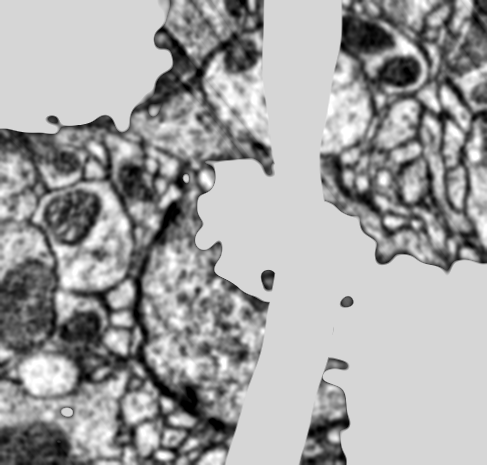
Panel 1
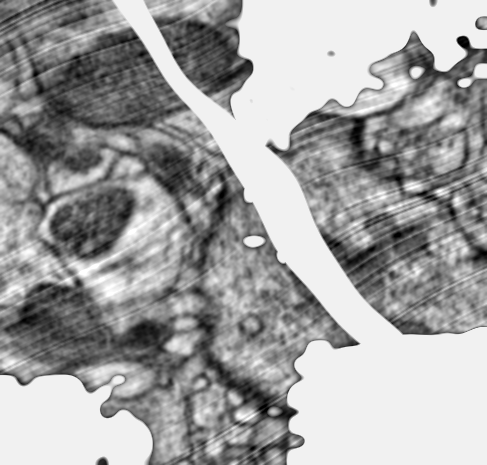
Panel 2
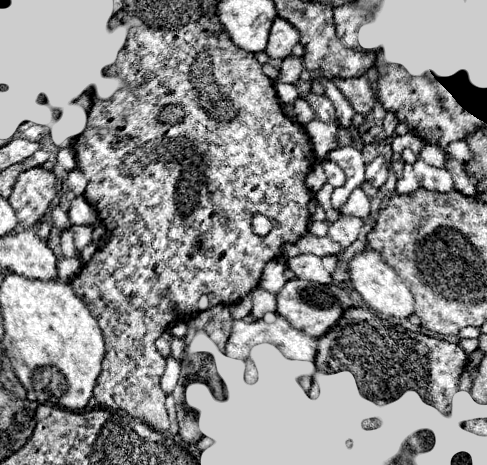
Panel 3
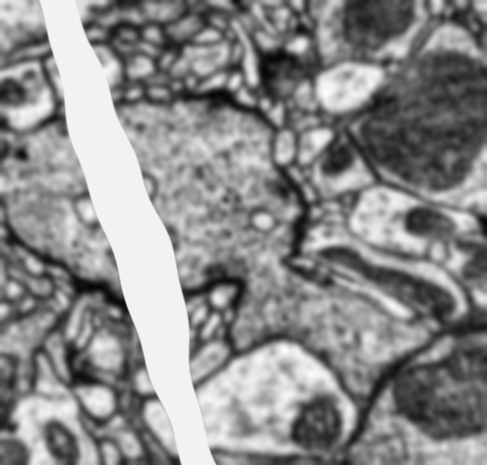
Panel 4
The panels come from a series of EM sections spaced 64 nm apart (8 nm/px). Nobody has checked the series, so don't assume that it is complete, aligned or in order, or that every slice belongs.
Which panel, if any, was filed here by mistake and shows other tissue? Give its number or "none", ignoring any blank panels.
none

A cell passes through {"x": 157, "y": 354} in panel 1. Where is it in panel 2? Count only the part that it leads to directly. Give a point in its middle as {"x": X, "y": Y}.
{"x": 375, "y": 289}

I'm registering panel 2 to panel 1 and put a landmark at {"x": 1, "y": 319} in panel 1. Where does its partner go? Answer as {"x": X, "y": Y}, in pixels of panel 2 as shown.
{"x": 42, "y": 338}

